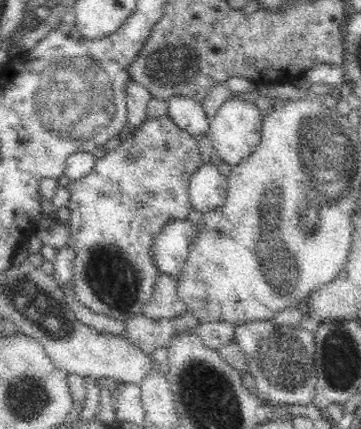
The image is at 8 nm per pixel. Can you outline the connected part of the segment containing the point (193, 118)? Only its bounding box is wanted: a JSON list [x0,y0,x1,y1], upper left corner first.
[166,97,210,141]

